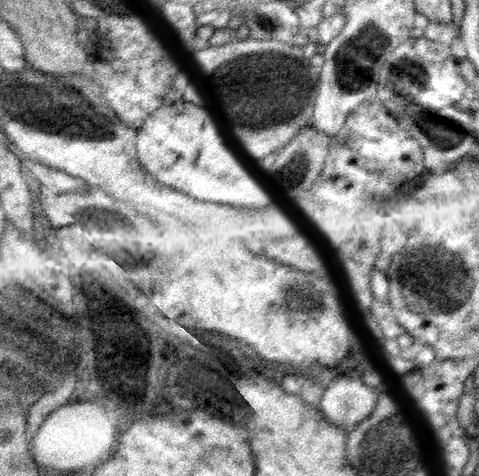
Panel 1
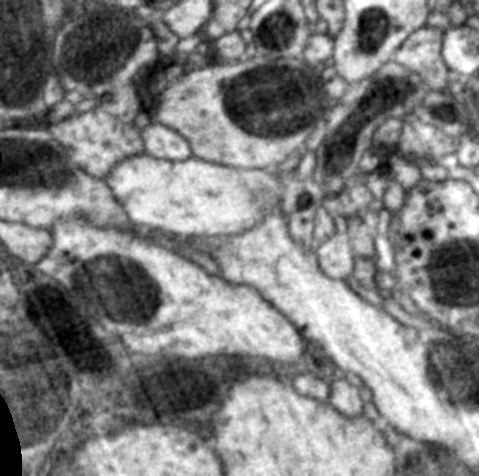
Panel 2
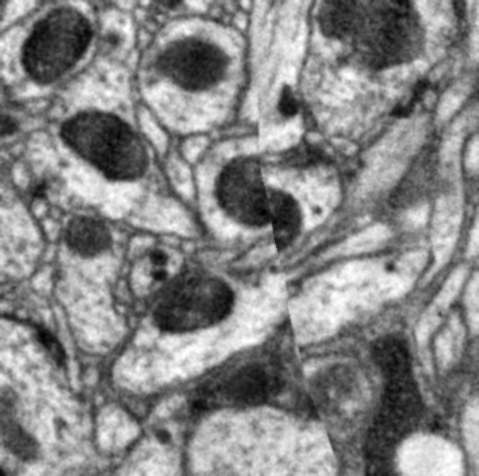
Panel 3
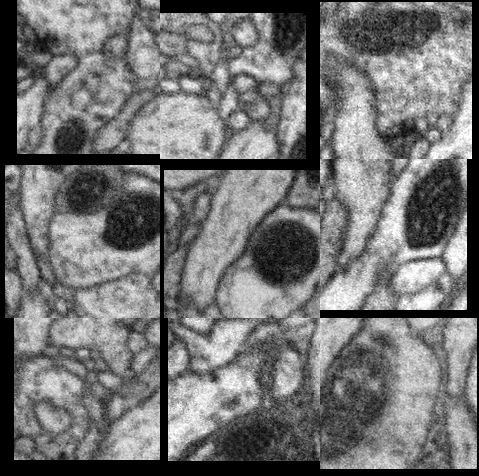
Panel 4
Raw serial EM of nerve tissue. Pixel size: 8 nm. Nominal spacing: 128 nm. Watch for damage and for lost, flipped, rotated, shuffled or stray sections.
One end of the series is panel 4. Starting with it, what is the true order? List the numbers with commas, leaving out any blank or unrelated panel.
4, 3, 1, 2

